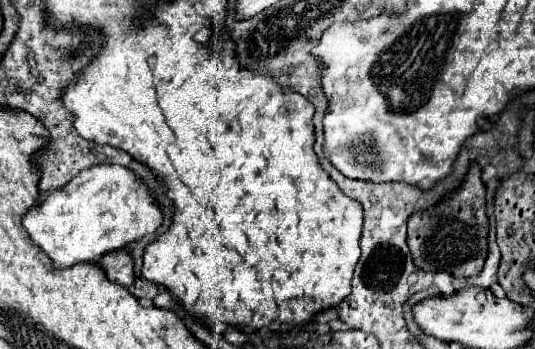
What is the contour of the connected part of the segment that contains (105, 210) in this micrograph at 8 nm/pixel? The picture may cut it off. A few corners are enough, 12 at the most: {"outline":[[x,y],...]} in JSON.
{"outline":[[96,165],[24,215],[56,267],[154,233],[132,169]]}

